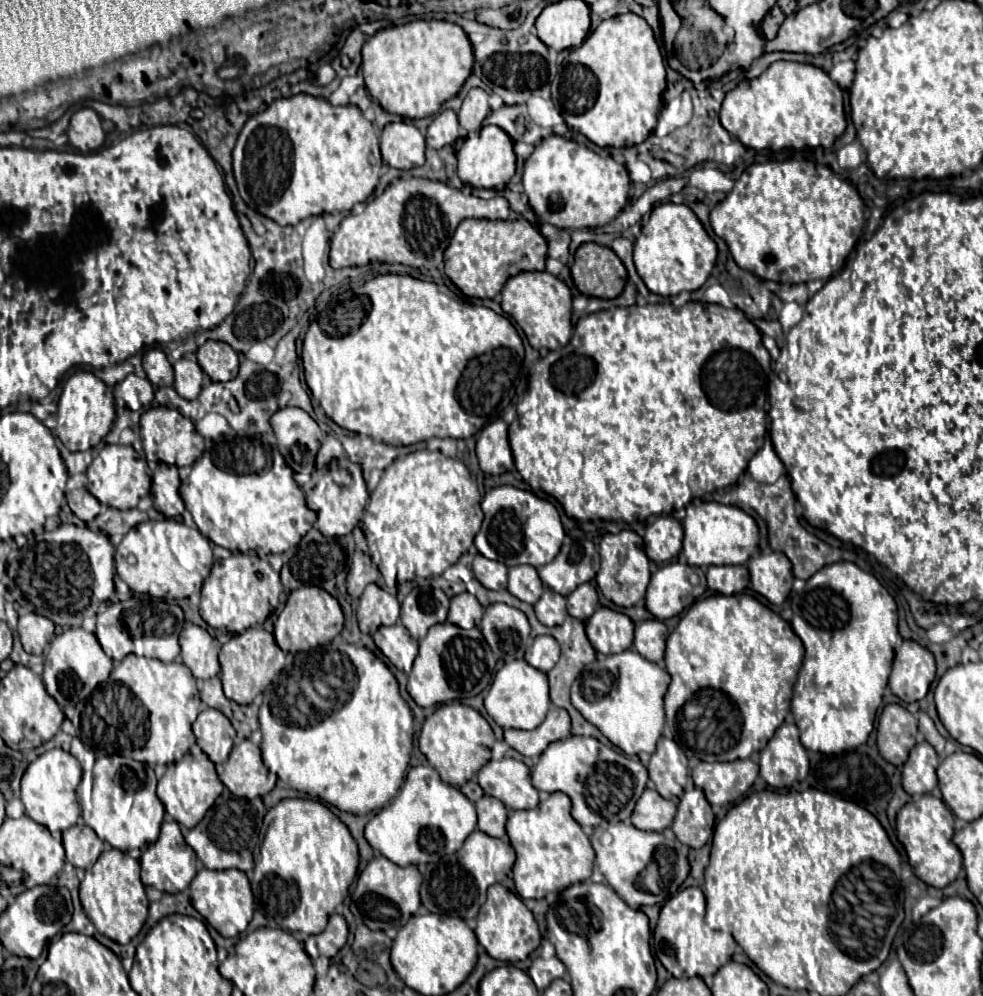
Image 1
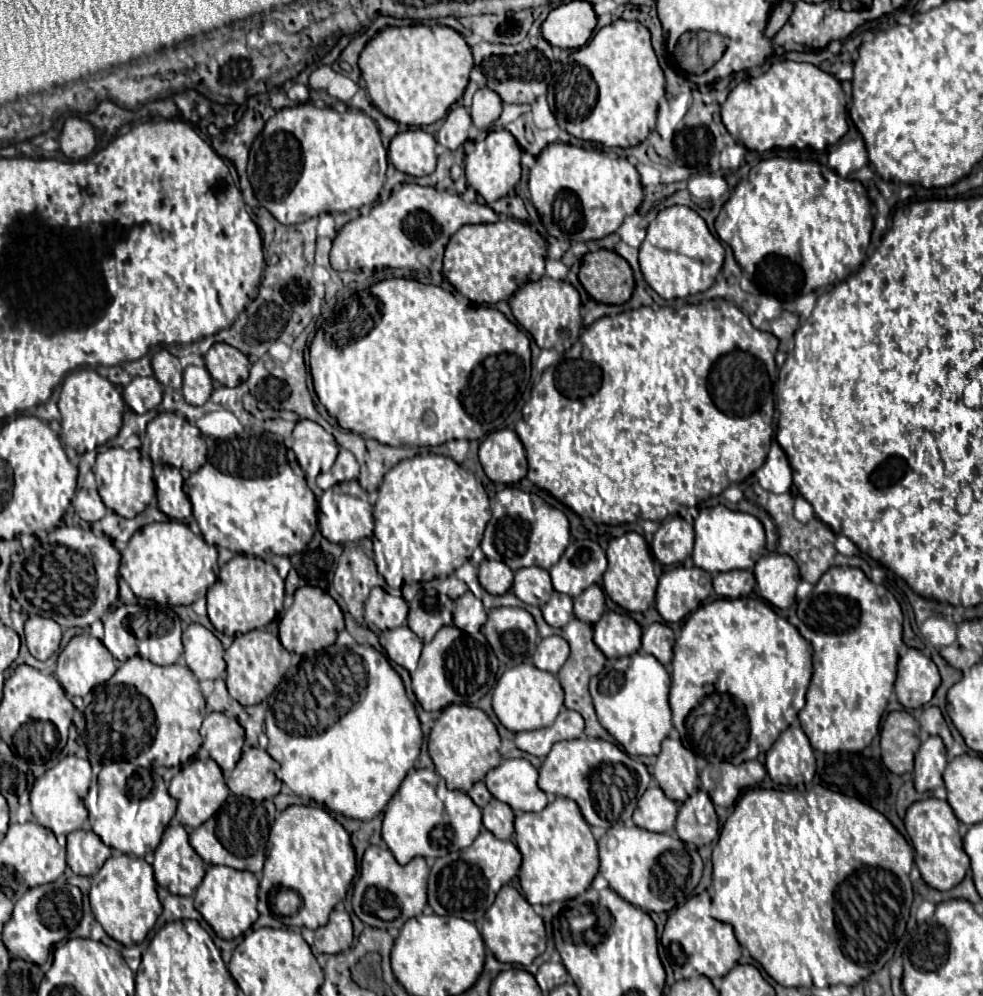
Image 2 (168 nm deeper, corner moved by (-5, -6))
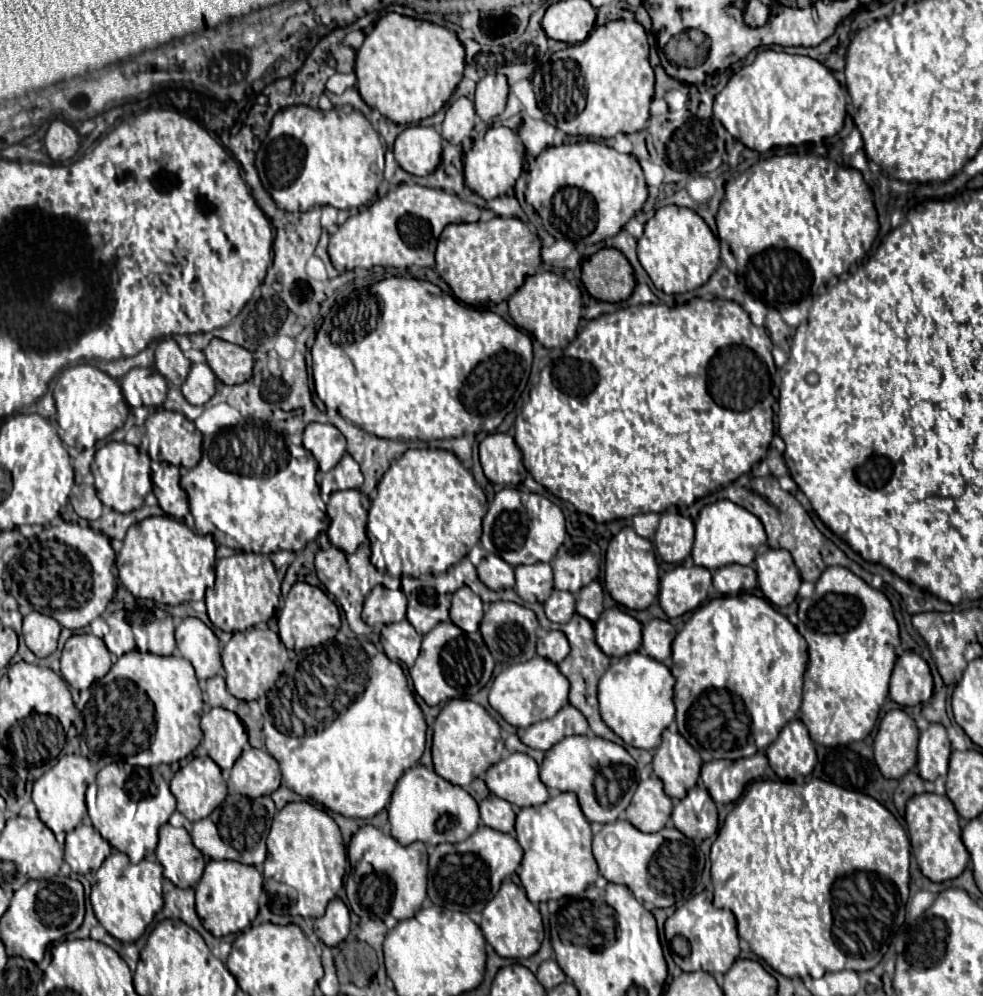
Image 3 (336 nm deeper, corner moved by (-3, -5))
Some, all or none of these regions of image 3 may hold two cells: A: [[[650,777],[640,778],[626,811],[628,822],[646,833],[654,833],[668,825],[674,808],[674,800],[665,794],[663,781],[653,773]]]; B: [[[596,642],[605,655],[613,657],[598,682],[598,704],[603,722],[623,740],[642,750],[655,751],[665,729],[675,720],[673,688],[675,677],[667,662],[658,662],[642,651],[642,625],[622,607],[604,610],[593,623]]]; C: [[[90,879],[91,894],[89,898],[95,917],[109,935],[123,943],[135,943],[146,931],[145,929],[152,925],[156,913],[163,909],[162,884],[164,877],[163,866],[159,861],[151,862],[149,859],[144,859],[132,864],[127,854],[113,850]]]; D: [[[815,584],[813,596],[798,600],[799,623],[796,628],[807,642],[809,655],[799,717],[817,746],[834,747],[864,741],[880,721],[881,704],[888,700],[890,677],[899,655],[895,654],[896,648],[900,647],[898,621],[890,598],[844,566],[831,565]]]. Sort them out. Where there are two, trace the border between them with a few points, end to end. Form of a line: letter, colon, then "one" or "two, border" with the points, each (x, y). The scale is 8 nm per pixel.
A: one
B: two, border (640, 650), (620, 657), (613, 657)
C: one
D: one

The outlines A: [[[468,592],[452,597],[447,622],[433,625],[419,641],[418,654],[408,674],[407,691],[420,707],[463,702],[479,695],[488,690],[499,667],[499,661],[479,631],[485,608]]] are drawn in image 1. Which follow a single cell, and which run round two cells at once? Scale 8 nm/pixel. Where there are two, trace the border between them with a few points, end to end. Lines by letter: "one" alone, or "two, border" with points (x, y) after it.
A: two, border (446, 622), (451, 622), (461, 628), (478, 628)

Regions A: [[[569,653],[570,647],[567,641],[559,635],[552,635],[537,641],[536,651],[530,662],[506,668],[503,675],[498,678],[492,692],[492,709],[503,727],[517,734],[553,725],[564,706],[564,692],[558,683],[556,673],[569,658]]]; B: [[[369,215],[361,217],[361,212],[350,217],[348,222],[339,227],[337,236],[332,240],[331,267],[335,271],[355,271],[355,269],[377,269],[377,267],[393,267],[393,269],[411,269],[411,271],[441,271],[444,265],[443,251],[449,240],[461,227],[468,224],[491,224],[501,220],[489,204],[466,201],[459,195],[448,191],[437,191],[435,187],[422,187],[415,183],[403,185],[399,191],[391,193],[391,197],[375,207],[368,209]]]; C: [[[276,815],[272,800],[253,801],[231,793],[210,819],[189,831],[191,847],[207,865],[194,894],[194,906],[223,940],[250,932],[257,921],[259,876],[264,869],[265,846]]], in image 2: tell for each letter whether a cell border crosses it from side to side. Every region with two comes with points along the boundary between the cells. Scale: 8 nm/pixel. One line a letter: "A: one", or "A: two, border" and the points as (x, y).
A: two, border (531, 661), (538, 669), (546, 670), (555, 675)
B: one
C: two, border (207, 866), (210, 864), (221, 864), (240, 870), (249, 870), (259, 875)

